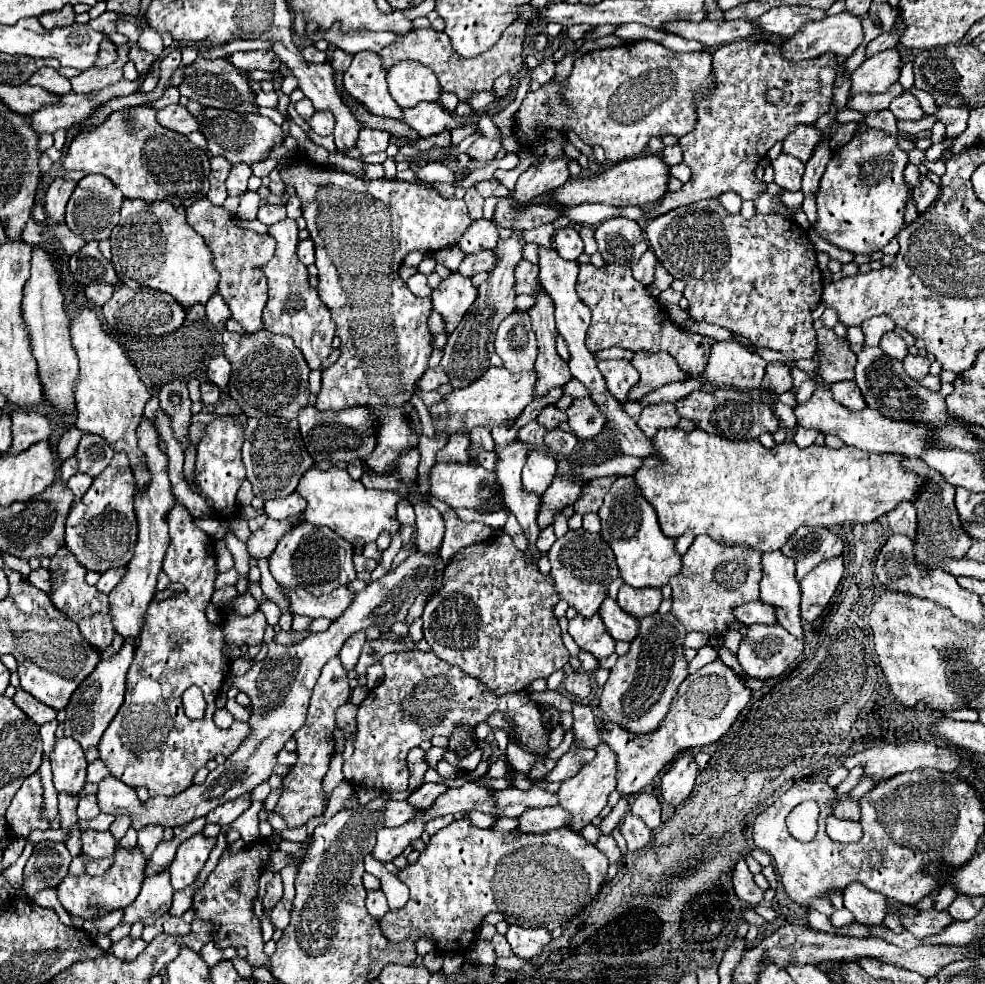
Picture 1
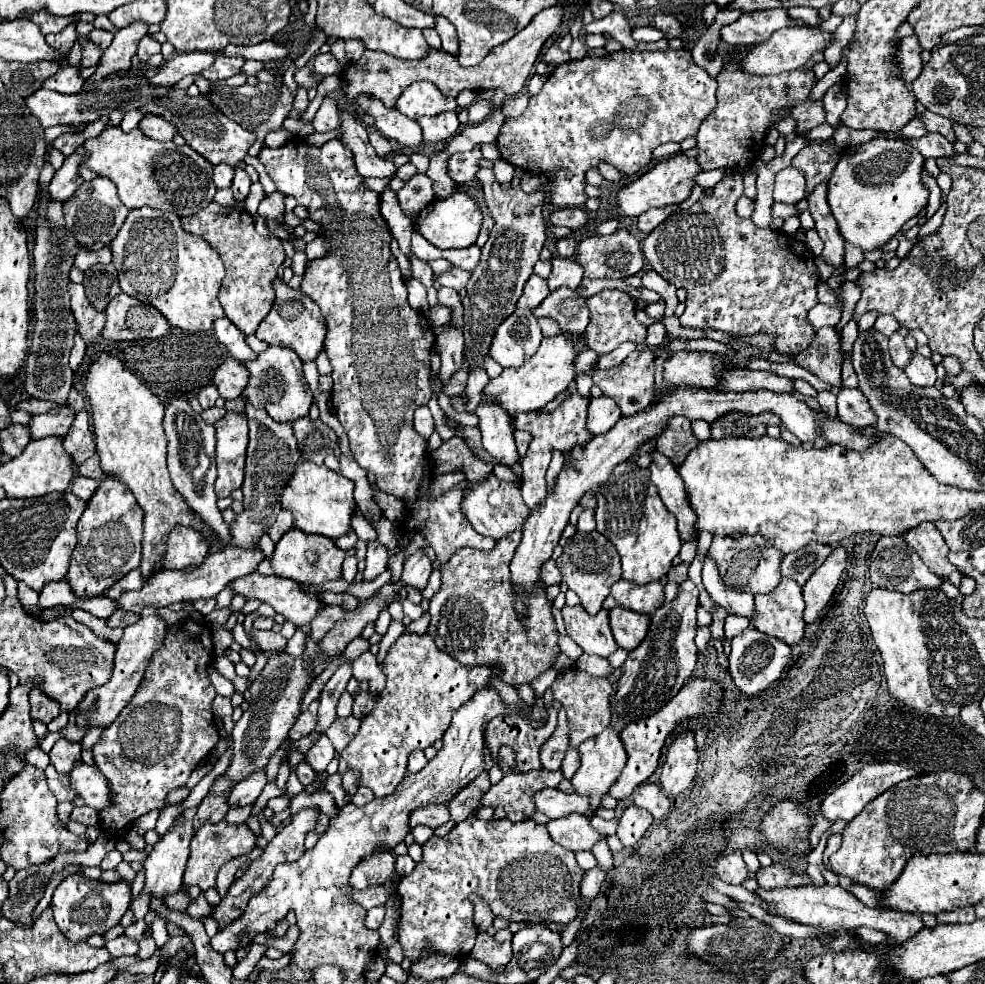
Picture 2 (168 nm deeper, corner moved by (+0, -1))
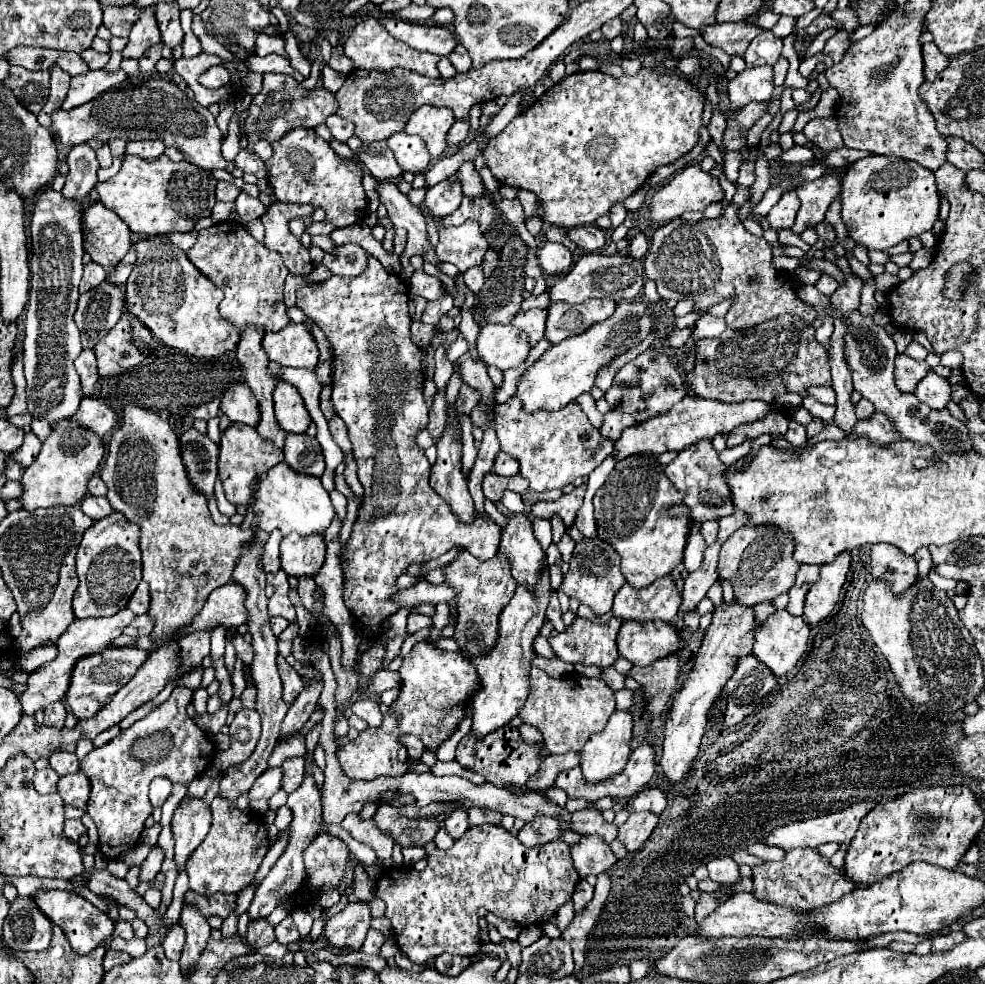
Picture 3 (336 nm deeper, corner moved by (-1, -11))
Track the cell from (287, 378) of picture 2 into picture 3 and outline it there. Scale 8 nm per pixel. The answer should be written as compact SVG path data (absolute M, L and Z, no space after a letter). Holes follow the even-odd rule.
M278 381L274 389L274 411L280 427L286 433L306 433L312 419L296 387L288 381Z

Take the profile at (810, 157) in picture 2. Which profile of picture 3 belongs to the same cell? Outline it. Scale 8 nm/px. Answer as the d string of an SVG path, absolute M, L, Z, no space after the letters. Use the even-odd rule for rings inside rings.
M826 173L816 181L806 181L804 185L800 185L796 193L802 205L798 209L792 233L800 237L804 229L822 223L824 213L830 207L832 199L838 195L838 191L840 191L840 175L836 173Z

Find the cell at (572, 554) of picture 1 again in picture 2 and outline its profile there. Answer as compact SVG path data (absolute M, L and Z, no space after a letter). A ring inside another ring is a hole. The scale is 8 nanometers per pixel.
M577 531L571 539L567 539L563 553L557 559L557 567L561 571L563 583L579 595L581 605L589 615L599 613L605 597L611 593L611 585L621 579L621 563L617 549L599 531L591 531L591 533Z

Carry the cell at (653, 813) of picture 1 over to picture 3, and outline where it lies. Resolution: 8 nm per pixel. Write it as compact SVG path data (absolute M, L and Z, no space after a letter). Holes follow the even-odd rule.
M646 787L632 799L632 811L652 811L656 815L662 815L666 809L666 795L658 787Z

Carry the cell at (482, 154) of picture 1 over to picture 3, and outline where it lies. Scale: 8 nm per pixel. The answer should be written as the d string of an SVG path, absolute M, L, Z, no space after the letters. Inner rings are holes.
M450 179L440 181L438 185L426 191L420 211L424 215L430 215L432 219L442 219L458 207L458 201L462 201L462 189L458 181L450 181Z

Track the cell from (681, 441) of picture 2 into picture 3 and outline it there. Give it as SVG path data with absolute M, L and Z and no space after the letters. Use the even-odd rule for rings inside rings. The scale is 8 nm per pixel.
M698 441L678 453L678 457L666 465L666 475L678 491L686 491L686 505L690 505L690 515L694 521L718 521L734 513L732 491L726 481L726 465L718 459L718 453L712 449L712 441Z

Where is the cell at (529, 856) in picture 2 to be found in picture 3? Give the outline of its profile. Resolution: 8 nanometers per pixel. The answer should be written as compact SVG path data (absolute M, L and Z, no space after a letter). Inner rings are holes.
M480 825L470 827L462 839L458 839L450 849L440 851L432 849L428 853L428 867L424 871L416 869L384 869L376 879L376 897L386 903L386 917L392 923L396 943L402 953L410 957L412 963L428 963L430 959L452 953L462 957L472 957L480 949L478 937L478 907L486 907L496 917L504 917L518 925L540 925L536 917L548 921L560 905L572 899L576 883L580 881L572 857L570 847L564 841L556 841L544 845L542 849L526 849L516 835L502 829L500 825Z

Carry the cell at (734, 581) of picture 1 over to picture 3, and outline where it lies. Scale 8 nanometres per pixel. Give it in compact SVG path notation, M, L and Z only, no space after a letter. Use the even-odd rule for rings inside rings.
M774 525L746 527L734 533L734 537L730 537L730 541L726 541L726 545L722 547L718 559L718 575L732 583L734 597L742 601L742 605L754 607L762 601L772 601L794 585L800 563L794 561L792 555L794 539L790 533Z

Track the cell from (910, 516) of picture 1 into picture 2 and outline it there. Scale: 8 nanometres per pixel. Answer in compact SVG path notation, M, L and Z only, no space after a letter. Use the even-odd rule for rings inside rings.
M925 521L919 527L911 527L903 533L903 539L939 577L949 577L953 571L959 571L953 563L949 563L949 547L945 547L945 541L941 539L941 533L933 523Z

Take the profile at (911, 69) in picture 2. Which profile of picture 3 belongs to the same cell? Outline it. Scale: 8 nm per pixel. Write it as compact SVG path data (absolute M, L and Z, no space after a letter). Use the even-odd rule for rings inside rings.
M926 43L922 49L924 49L922 51L924 53L924 61L926 61L926 69L924 69L926 81L934 81L936 75L948 67L950 57L946 57L934 43Z

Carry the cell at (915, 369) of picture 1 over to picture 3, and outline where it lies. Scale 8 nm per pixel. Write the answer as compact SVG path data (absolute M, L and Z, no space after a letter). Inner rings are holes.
M930 371L918 383L914 395L932 409L946 409L946 405L952 401L952 385L944 377Z

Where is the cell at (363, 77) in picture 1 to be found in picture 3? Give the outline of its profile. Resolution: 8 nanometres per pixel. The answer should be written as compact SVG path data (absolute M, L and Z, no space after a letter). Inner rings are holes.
M396 133L394 137L386 139L390 149L394 149L396 161L402 165L404 171L424 173L430 165L430 153L420 137L408 137L406 133Z

